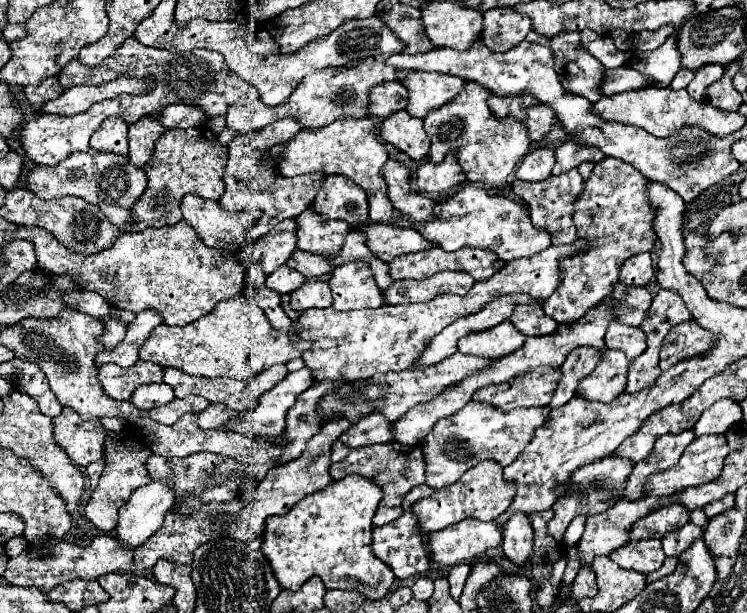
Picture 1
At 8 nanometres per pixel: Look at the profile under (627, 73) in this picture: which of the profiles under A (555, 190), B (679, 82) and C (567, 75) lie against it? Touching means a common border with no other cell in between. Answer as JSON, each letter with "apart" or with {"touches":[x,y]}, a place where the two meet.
{"A":"apart","B":"apart","C":{"touches":[604,83]}}

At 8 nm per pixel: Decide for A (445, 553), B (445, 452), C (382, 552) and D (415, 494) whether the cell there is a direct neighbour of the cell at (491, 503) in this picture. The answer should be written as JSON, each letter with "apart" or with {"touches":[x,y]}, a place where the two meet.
{"A":{"touches":[451,525]},"B":{"touches":[469,468]},"C":{"touches":[418,533]},"D":{"touches":[422,497]}}

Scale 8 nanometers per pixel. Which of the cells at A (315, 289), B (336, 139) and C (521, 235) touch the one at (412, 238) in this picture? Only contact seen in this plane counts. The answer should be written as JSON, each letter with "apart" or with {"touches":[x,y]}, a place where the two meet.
{"A":"apart","B":{"touches":[382,222]},"C":{"touches":[416,230]}}

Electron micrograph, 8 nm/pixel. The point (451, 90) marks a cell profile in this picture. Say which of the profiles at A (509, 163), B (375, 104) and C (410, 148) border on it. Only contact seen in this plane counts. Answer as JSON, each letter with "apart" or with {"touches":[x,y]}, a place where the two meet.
{"A":{"touches":[446,103]},"B":{"touches":[407,93]},"C":{"touches":[412,115]}}

